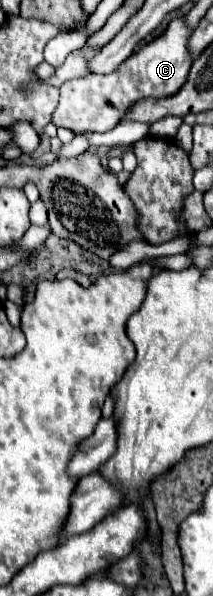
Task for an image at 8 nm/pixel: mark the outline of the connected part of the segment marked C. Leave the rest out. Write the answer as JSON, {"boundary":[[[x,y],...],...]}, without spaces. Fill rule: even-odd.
{"boundary":[[[176,17],[170,21],[168,29],[146,43],[140,51],[136,51],[130,59],[126,59],[118,71],[110,75],[86,75],[82,79],[70,79],[60,87],[59,103],[52,115],[56,127],[80,131],[98,131],[104,133],[112,129],[118,121],[126,119],[128,109],[144,99],[144,97],[166,97],[174,95],[188,77],[192,67],[192,53],[188,47],[188,39],[192,35],[192,27],[186,23],[186,17]]]}

